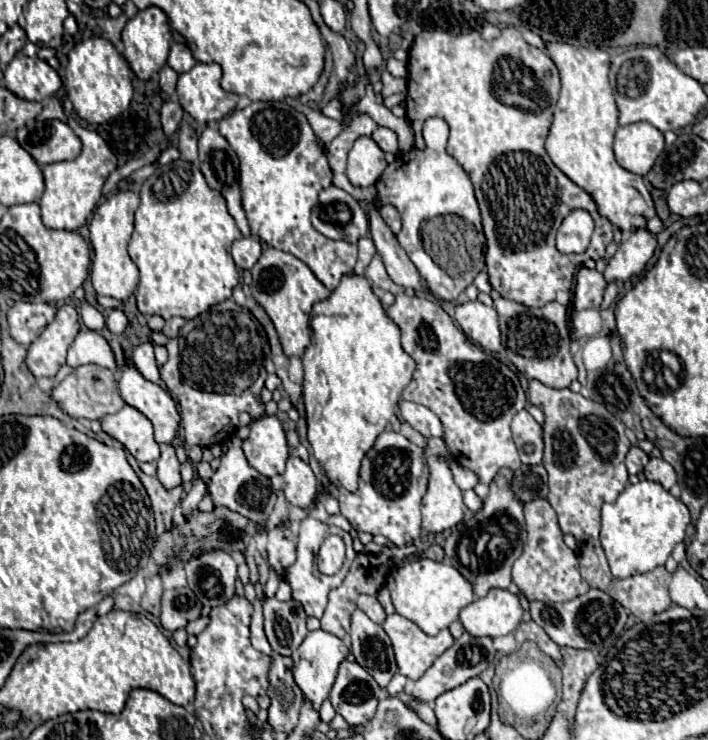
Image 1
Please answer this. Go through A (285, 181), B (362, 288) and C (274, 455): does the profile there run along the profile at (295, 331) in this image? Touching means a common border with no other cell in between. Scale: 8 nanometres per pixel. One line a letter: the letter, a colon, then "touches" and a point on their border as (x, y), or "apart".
A: touches (303, 263)
B: touches (308, 322)
C: apart

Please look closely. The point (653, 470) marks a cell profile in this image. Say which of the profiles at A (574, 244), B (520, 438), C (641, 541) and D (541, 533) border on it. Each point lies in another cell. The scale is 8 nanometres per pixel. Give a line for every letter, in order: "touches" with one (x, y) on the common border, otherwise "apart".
A: apart
B: apart
C: touches (658, 483)
D: apart

